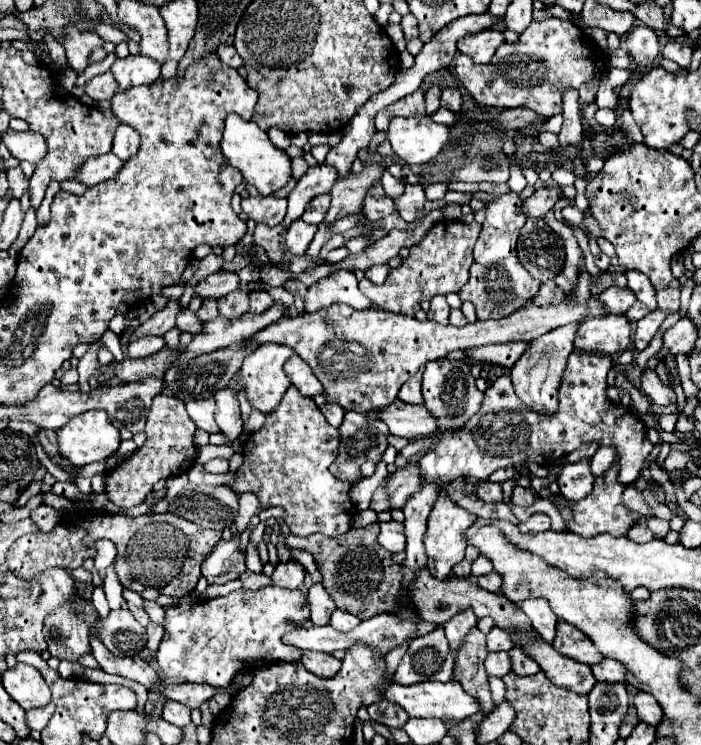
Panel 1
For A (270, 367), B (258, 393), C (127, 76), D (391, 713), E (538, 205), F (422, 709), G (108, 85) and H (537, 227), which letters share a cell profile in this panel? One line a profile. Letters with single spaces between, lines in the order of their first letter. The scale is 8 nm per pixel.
A B
C
D
E
F
G
H

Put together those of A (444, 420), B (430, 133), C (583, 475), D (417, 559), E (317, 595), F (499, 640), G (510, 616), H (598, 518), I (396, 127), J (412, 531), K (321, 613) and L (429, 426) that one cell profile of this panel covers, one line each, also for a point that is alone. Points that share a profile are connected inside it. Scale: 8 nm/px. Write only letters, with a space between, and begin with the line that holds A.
A
B I
C
D J
E K
F
G
H
L

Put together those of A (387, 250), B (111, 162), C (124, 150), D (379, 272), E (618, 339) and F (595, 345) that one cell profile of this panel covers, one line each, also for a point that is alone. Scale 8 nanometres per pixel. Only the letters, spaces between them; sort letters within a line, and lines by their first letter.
A
B
C
D
E F

